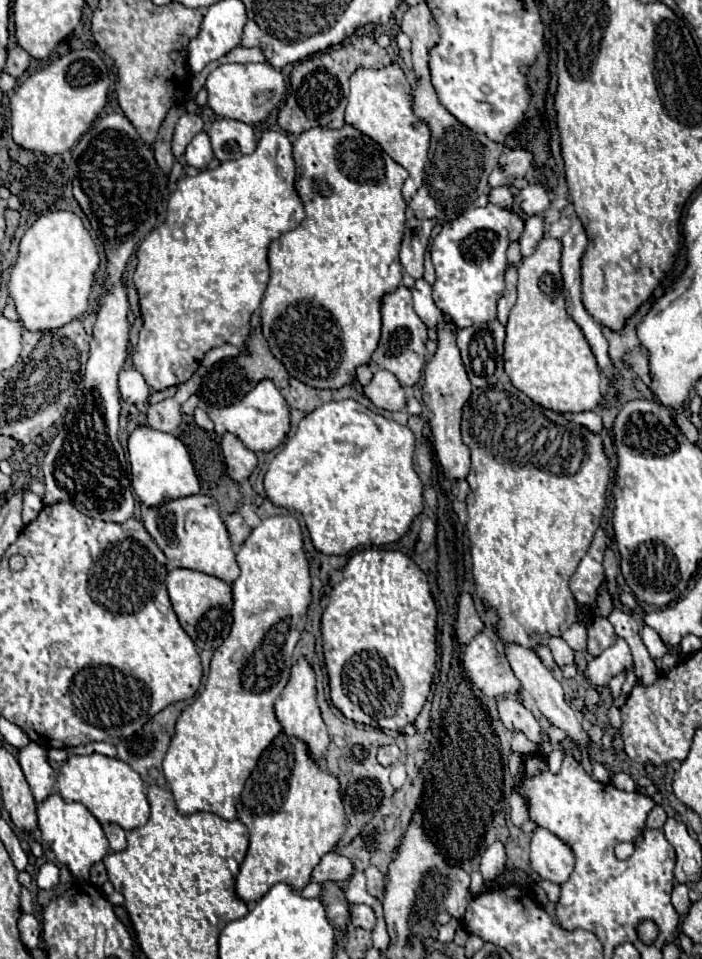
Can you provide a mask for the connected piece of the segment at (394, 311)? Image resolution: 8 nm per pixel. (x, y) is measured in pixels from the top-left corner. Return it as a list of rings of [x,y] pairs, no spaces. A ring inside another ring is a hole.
[[[406,286],[390,292],[382,302],[382,338],[372,356],[372,364],[390,370],[404,388],[414,386],[420,380],[422,368],[426,364],[426,340],[428,328],[412,308],[412,292]]]

